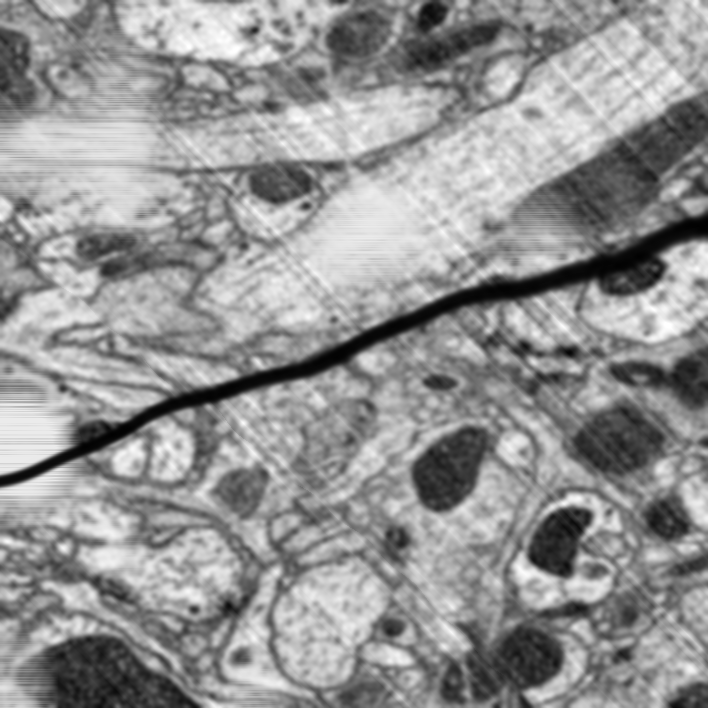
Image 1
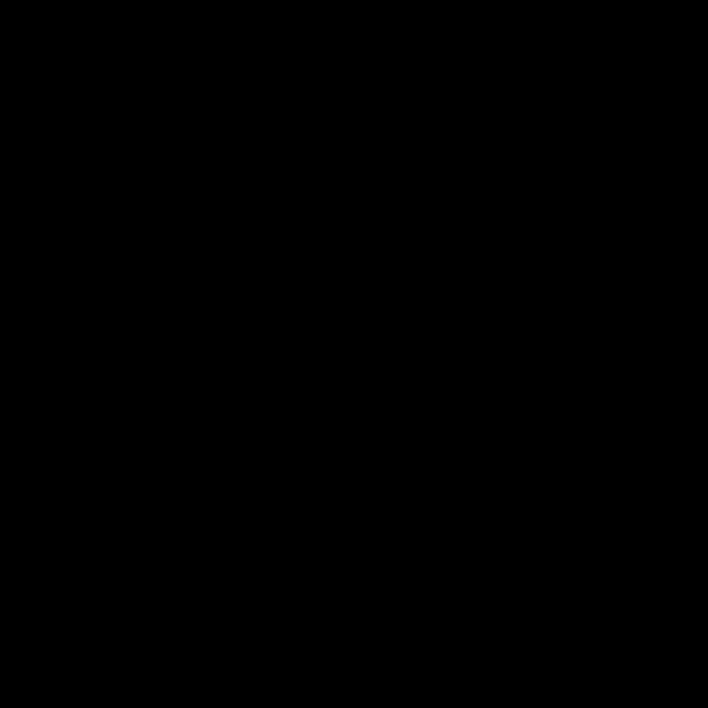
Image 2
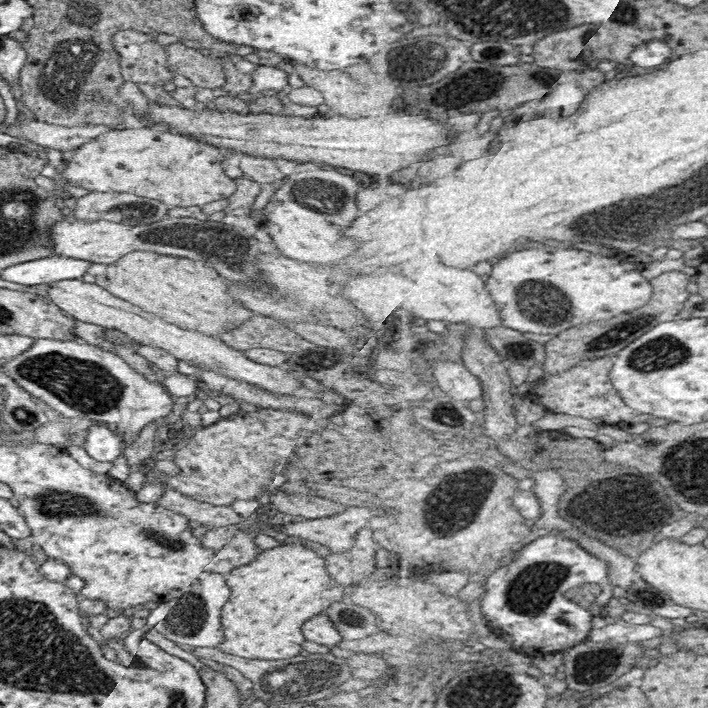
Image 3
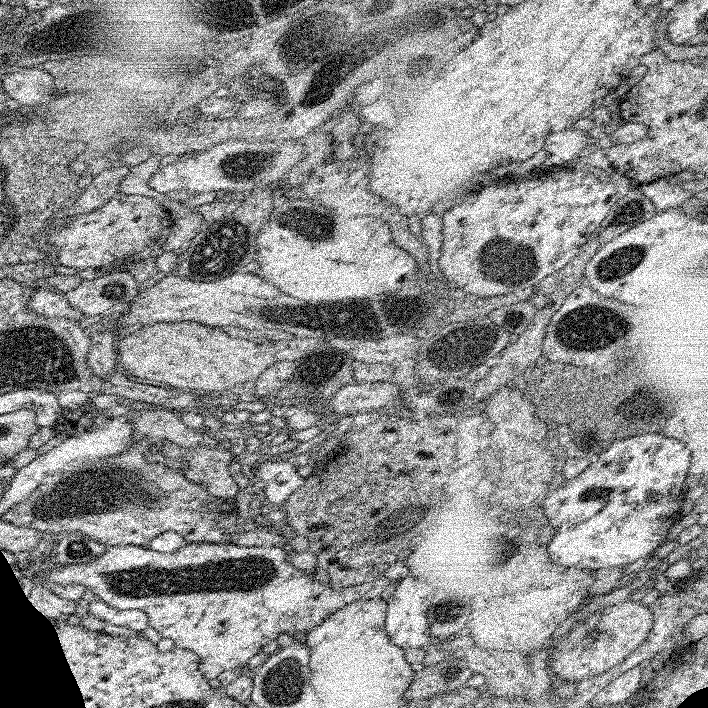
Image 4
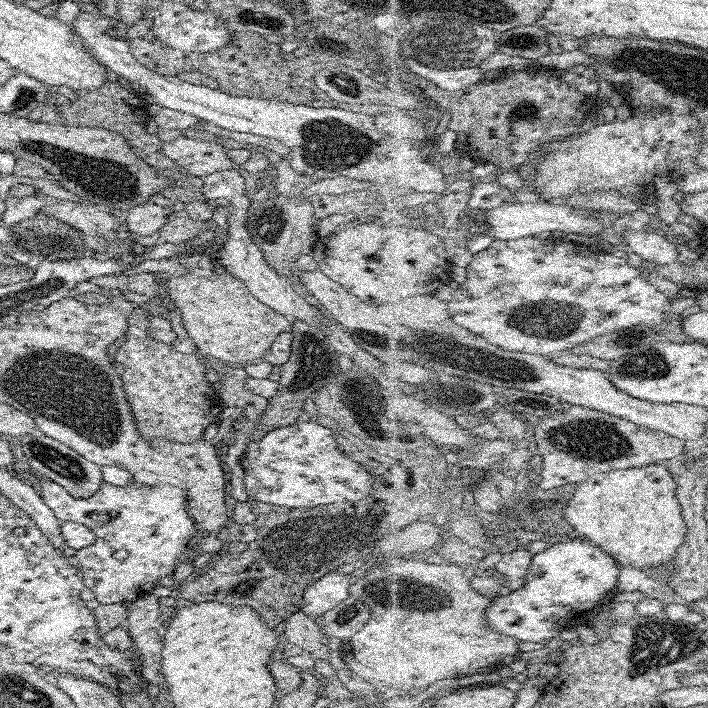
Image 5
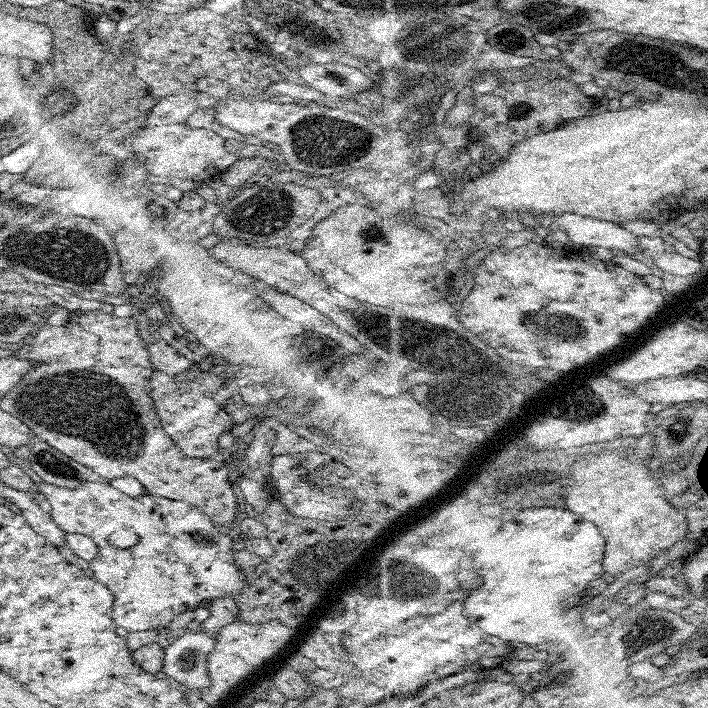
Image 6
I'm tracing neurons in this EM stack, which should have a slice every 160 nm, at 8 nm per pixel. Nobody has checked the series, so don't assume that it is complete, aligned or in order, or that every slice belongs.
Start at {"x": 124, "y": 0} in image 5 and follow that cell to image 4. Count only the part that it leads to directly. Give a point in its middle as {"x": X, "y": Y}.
{"x": 30, "y": 87}

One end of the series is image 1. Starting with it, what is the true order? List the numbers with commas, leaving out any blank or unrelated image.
1, 3, 4, 6, 5

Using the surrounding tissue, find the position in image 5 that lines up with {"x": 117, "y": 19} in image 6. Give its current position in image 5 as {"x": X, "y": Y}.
{"x": 121, "y": 23}

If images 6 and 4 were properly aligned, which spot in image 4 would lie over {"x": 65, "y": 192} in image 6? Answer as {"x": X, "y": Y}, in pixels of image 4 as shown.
{"x": 6, "y": 306}

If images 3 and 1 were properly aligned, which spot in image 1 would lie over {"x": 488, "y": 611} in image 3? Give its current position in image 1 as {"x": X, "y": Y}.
{"x": 510, "y": 570}

